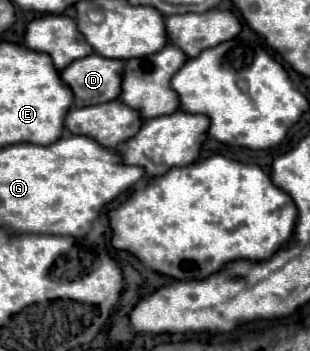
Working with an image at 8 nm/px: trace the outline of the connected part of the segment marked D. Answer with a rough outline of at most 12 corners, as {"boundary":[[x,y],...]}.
{"boundary":[[98,54],[72,62],[60,78],[74,106],[120,96],[122,60]]}

